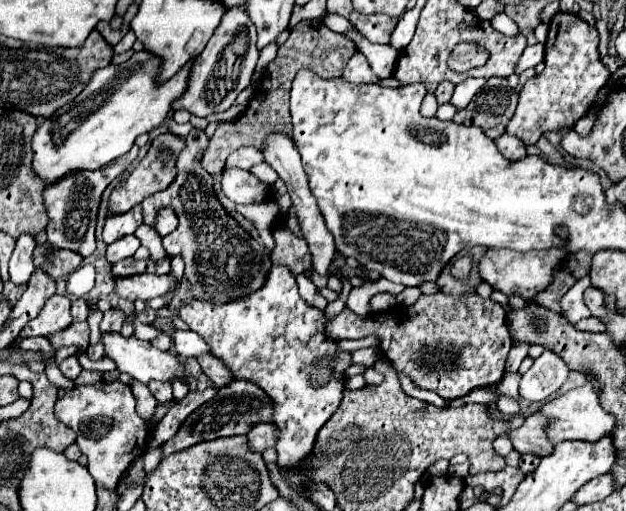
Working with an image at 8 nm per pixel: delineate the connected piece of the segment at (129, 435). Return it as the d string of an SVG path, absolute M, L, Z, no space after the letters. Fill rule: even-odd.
M99 381L95 385L73 387L55 403L55 417L77 433L77 445L79 445L81 453L87 455L87 459L89 459L87 469L89 469L91 477L97 483L101 483L105 489L111 489L111 491L117 487L121 475L129 469L129 465L135 459L143 457L147 443L149 443L149 425L135 411L135 397L131 393L131 387L121 381Z

